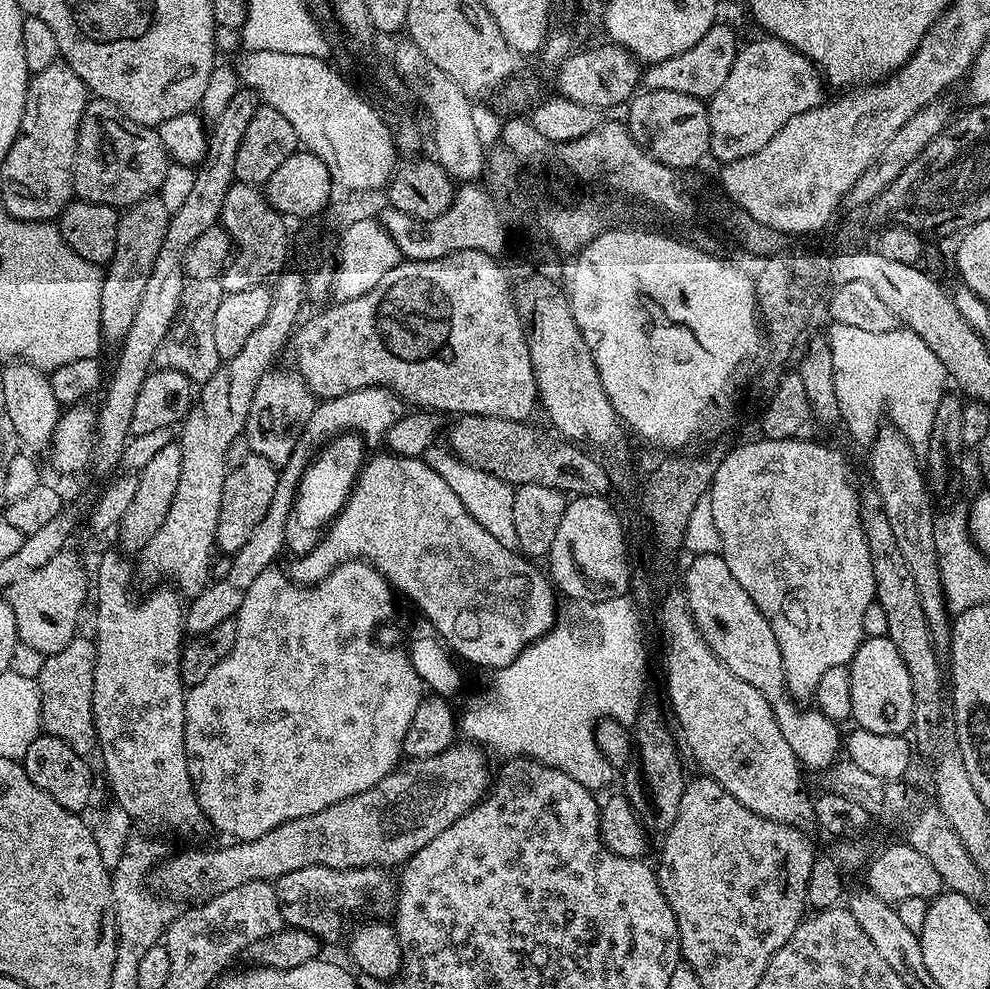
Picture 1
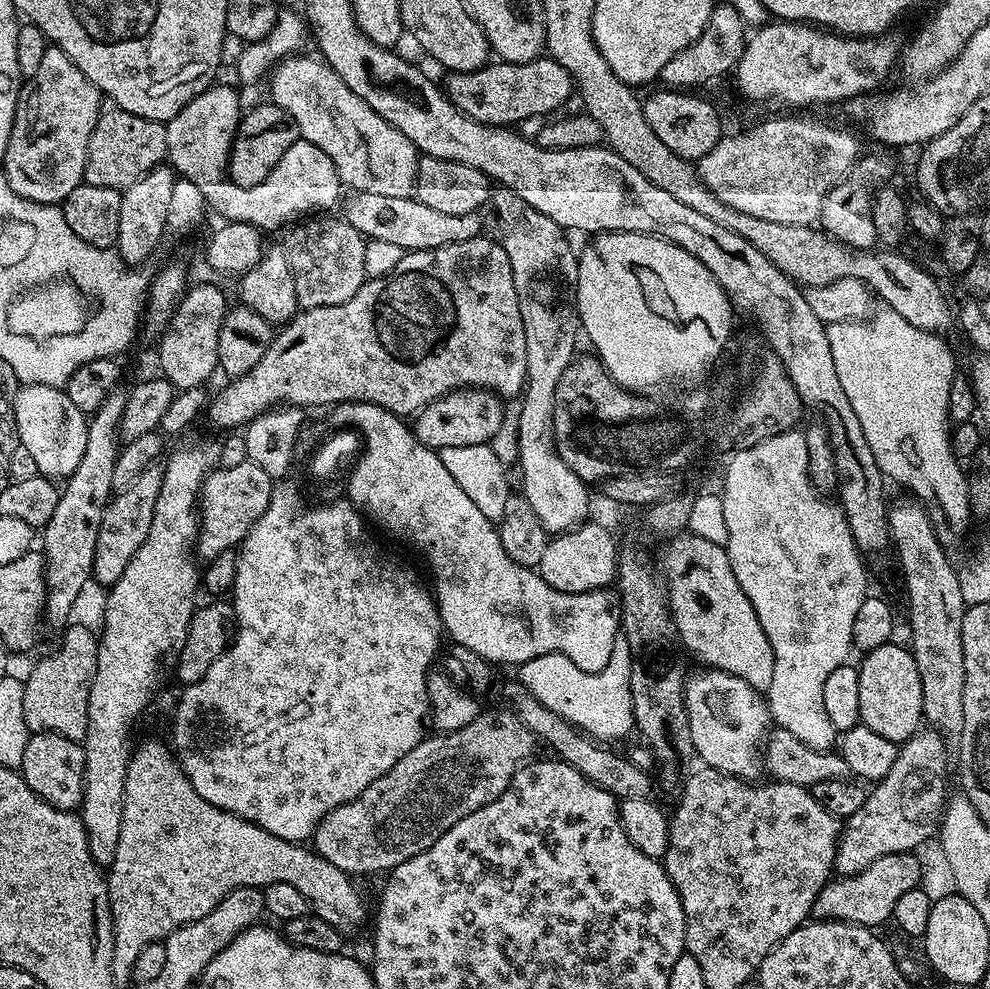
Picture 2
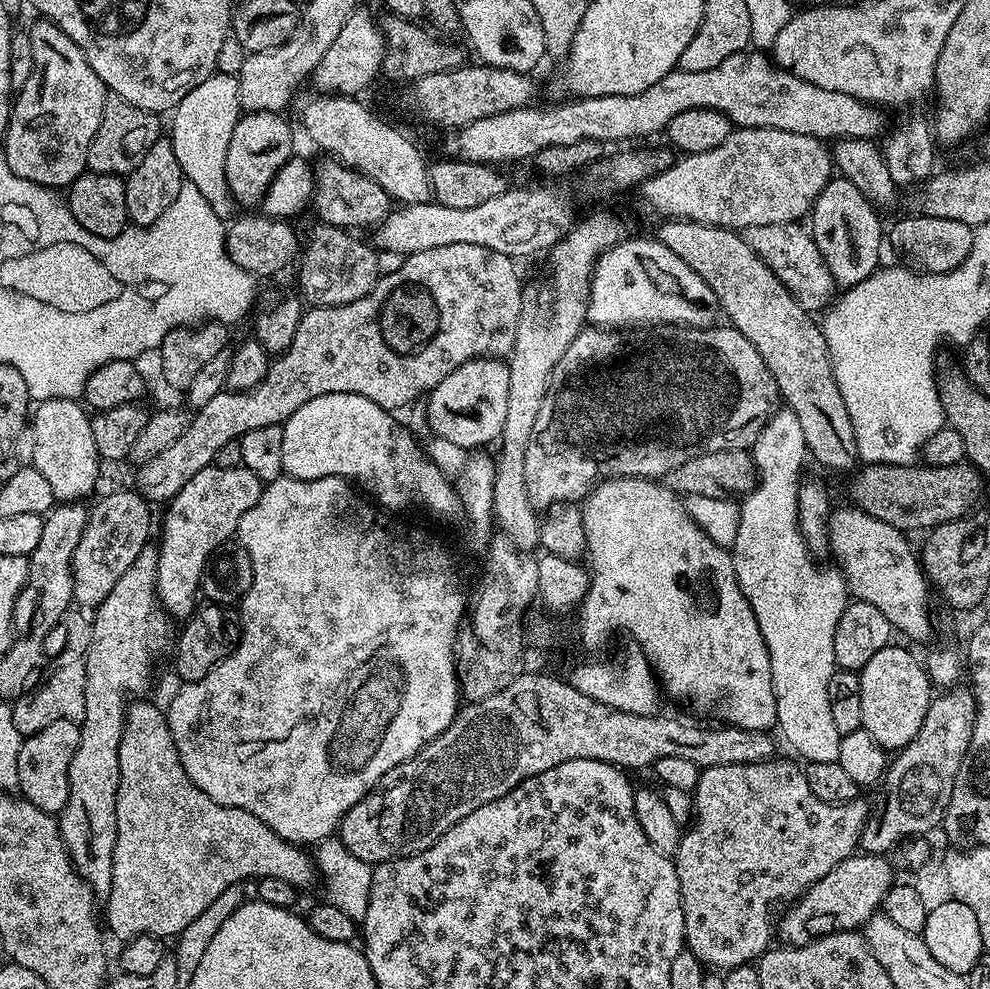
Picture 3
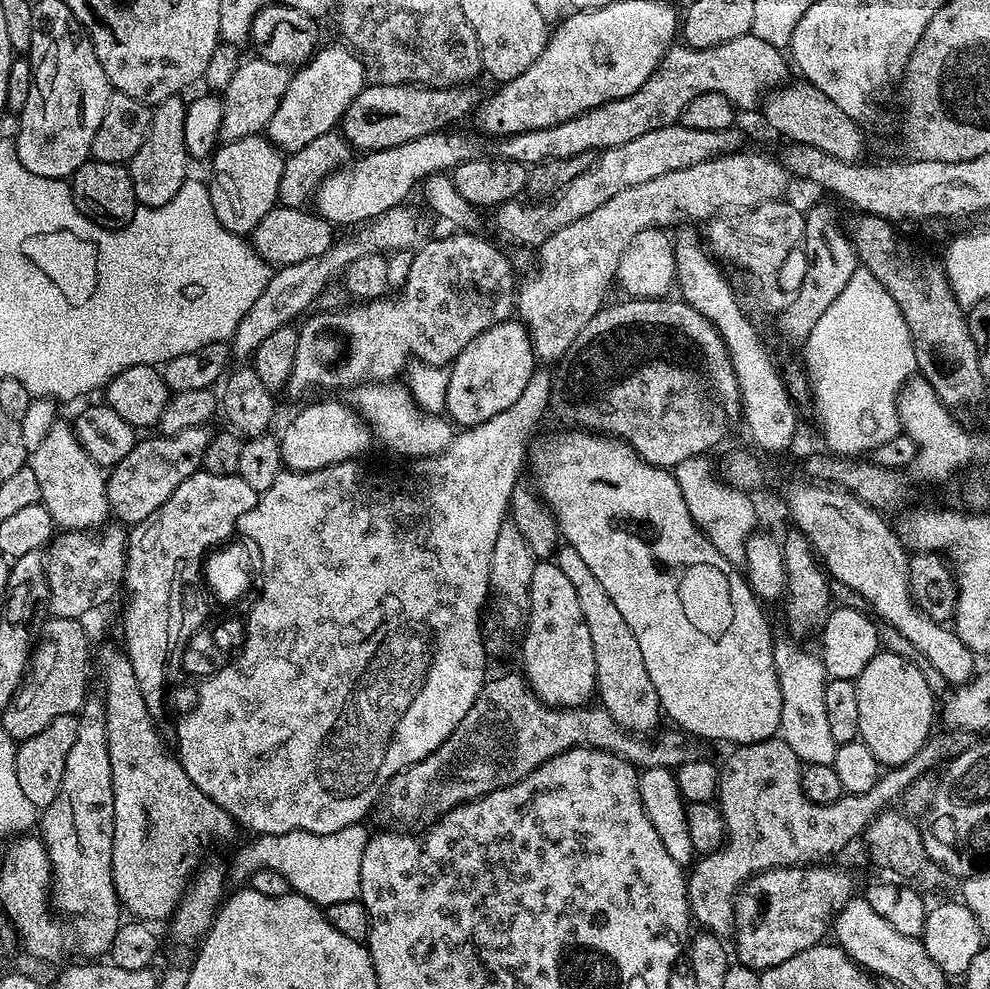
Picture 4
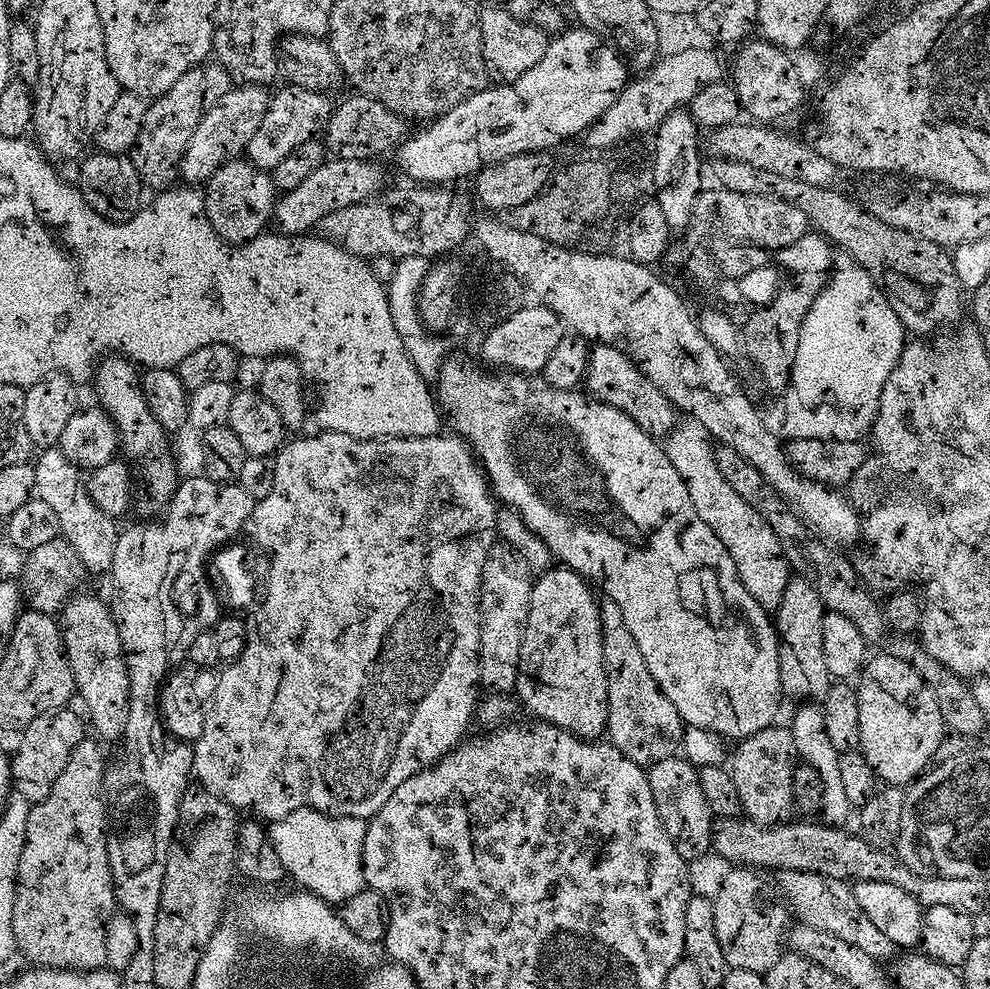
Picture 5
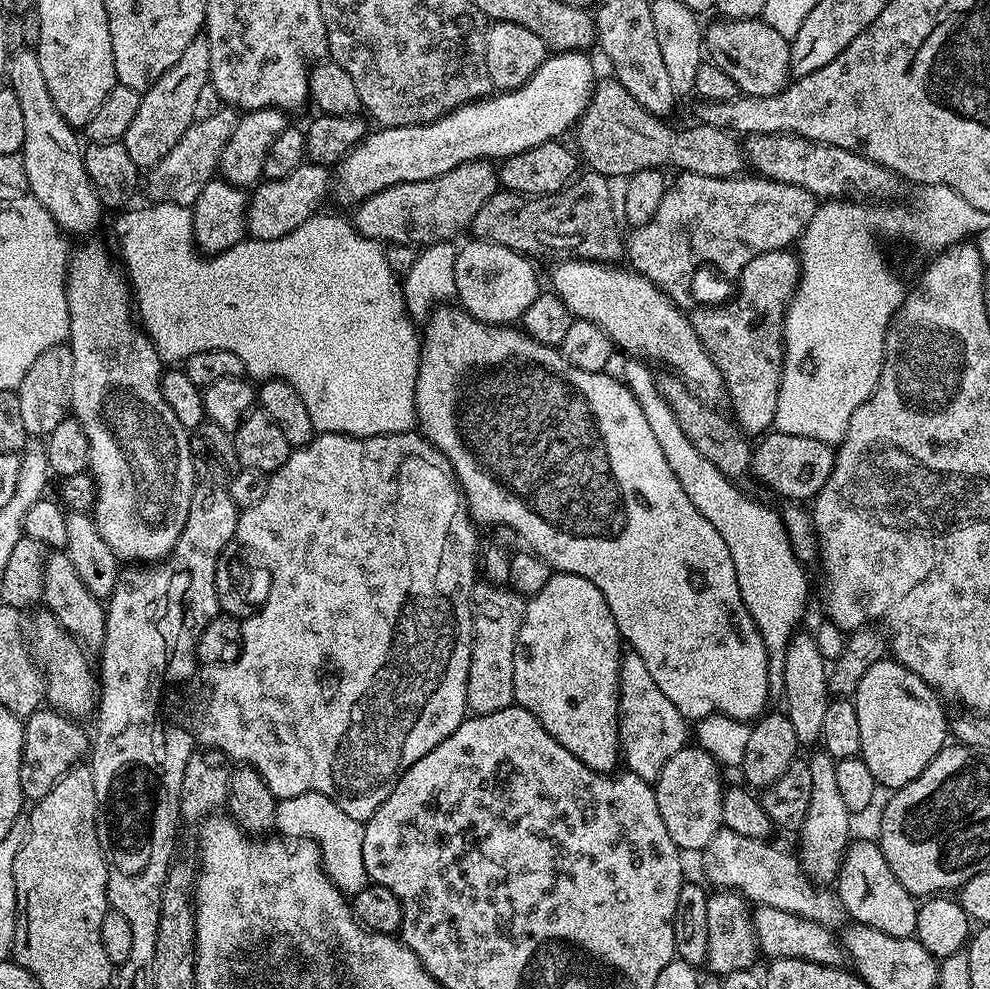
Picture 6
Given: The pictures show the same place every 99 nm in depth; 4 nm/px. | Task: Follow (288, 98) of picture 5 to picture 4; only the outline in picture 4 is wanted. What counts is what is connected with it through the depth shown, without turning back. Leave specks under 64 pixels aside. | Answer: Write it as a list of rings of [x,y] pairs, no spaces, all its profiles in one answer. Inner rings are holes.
[[[347,43],[321,47],[308,63],[295,69],[290,86],[266,129],[266,135],[281,152],[302,150],[313,138],[333,131],[343,121],[344,111],[366,86],[364,63]]]

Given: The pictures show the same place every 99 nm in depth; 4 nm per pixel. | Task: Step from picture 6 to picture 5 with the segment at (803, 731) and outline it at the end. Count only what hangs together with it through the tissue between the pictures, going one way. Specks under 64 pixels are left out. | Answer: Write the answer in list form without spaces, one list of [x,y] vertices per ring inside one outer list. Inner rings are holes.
[[[793,575],[782,594],[782,602],[774,609],[776,636],[780,640],[780,645],[778,646],[780,691],[785,697],[804,696],[800,698],[807,698],[812,702],[820,702],[823,701],[828,687],[834,683],[834,677],[828,672],[826,653],[823,650],[822,626],[825,613],[824,604],[818,598],[818,590],[814,590],[814,586],[810,582],[806,582],[806,578]]]

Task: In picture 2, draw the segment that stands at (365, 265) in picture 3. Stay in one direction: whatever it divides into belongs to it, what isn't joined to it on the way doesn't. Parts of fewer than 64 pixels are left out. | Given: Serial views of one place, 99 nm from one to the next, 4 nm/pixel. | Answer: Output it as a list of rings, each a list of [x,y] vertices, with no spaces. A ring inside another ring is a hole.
[[[330,216],[308,218],[293,225],[286,235],[287,265],[294,280],[296,303],[301,309],[318,309],[348,302],[368,279],[365,270],[367,241],[347,220],[332,220]]]

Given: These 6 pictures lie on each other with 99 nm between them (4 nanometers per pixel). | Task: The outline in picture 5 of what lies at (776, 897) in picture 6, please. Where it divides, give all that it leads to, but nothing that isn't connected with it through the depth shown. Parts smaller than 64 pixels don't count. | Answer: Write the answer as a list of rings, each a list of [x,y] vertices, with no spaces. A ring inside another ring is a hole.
[[[780,872],[778,878],[779,895],[799,923],[817,930],[826,930],[858,946],[879,962],[891,961],[897,955],[896,945],[890,942],[890,938],[886,938],[886,934],[882,934],[882,930],[878,930],[878,926],[874,926],[874,922],[870,922],[870,918],[866,918],[866,914],[862,914],[862,906],[858,906],[858,898],[854,898],[849,881],[813,872]]]

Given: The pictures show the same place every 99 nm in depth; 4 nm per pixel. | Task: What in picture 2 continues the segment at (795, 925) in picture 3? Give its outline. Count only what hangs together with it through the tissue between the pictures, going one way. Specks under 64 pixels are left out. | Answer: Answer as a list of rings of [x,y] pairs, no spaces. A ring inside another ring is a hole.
[[[910,852],[886,854],[886,858],[878,858],[878,862],[866,866],[866,870],[858,874],[829,879],[816,899],[815,919],[841,920],[873,930],[879,929],[879,924],[889,923],[898,898],[921,883],[922,865],[918,857]]]

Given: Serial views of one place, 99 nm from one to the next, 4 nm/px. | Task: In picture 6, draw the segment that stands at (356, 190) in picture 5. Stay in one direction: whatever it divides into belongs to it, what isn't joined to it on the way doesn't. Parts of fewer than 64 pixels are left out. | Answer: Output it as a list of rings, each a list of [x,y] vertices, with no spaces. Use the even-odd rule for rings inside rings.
[[[305,162],[299,164],[286,178],[264,180],[263,182],[257,183],[255,187],[251,189],[250,195],[248,196],[247,235],[254,240],[282,238],[288,232],[298,230],[298,226],[302,226],[302,222],[306,222],[310,217],[317,215],[317,213],[321,211],[320,203],[322,203],[327,196],[330,196],[330,172],[329,169],[322,164]]]

